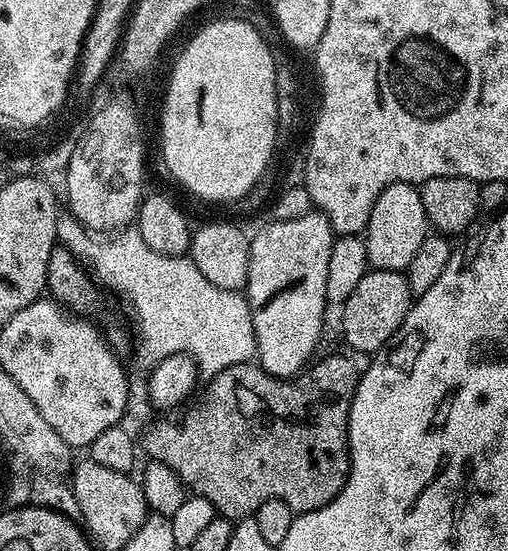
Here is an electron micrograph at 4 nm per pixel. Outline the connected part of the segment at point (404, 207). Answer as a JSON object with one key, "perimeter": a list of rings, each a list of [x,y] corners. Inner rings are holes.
{"perimeter":[[[391,183],[391,187],[387,187],[379,199],[375,199],[375,207],[371,207],[371,219],[363,234],[370,266],[398,271],[408,269],[411,259],[415,259],[415,251],[419,251],[430,229],[429,220],[423,211],[420,188],[407,183]]]}

